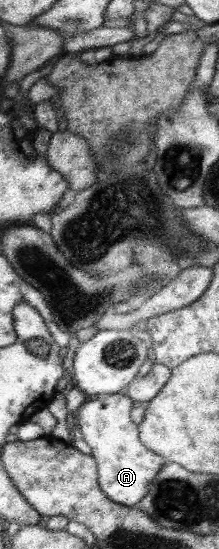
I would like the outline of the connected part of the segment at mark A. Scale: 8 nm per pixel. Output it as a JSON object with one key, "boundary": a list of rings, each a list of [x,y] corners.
{"boundary":[[[124,392],[87,398],[73,415],[73,427],[83,433],[96,460],[100,489],[112,502],[136,506],[146,497],[150,482],[156,477],[166,460],[150,451],[139,438],[139,429],[131,420],[133,399]]]}

